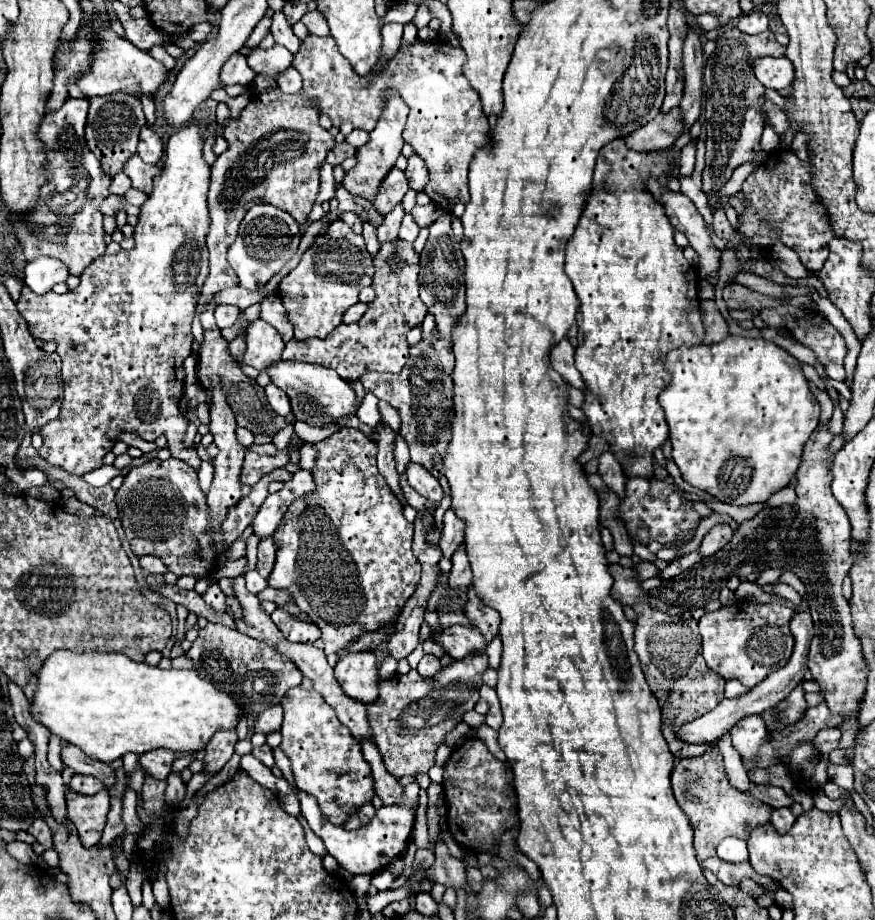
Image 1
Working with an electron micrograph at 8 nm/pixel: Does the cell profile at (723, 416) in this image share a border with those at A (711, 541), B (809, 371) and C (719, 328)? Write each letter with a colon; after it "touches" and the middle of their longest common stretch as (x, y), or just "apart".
A: apart
B: touches (803, 373)
C: touches (716, 342)

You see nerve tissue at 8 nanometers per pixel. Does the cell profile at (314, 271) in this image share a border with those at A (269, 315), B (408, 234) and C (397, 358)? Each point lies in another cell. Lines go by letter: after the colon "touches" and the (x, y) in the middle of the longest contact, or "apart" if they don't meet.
A: touches (286, 314)
B: apart
C: touches (317, 336)

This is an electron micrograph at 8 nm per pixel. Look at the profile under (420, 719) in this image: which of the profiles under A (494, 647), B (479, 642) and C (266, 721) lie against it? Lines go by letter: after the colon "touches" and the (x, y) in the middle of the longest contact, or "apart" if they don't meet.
A: touches (488, 658)
B: touches (470, 654)
C: apart

